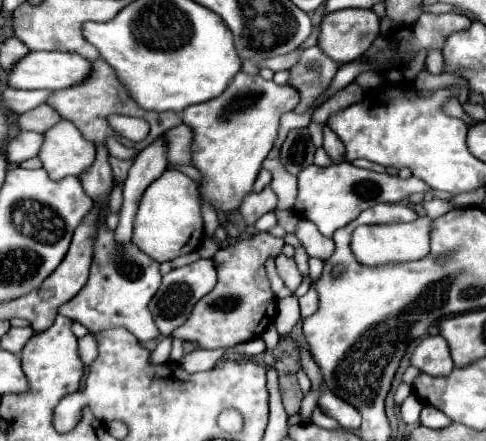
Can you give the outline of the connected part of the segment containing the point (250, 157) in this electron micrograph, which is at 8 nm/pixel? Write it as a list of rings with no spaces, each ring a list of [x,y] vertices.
[[[239,72],[221,96],[183,112],[183,122],[195,130],[193,164],[203,172],[201,196],[207,202],[215,208],[221,206],[225,214],[241,204],[243,196],[253,188],[261,162],[277,140],[281,116],[293,112],[299,102],[301,94],[293,86],[279,86],[273,80],[263,80],[259,74],[249,76]]]

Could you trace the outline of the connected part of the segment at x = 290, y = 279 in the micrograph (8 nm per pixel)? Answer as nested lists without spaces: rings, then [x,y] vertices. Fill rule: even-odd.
[[[279,254],[277,260],[275,260],[275,264],[277,264],[277,272],[279,272],[279,276],[283,278],[285,286],[287,286],[291,292],[295,292],[297,286],[301,284],[301,274],[299,274],[299,270],[297,270],[295,260],[293,260],[293,258],[287,258],[287,256],[283,256],[283,254]]]

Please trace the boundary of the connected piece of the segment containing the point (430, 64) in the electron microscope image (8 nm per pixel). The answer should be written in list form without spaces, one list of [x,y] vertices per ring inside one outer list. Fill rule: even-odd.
[[[441,52],[427,54],[427,62],[425,64],[427,64],[427,70],[431,74],[439,74],[443,70],[443,56],[441,56]]]

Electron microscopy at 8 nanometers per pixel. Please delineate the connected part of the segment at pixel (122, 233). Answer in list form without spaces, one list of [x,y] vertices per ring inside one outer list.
[[[161,136],[157,138],[151,146],[147,146],[137,160],[133,162],[129,176],[123,184],[123,208],[121,208],[121,218],[119,218],[119,226],[115,228],[115,234],[119,236],[119,240],[131,240],[131,232],[133,232],[133,216],[137,212],[139,206],[139,198],[145,192],[145,188],[159,178],[165,170],[169,168],[169,160],[167,160],[167,140]]]

